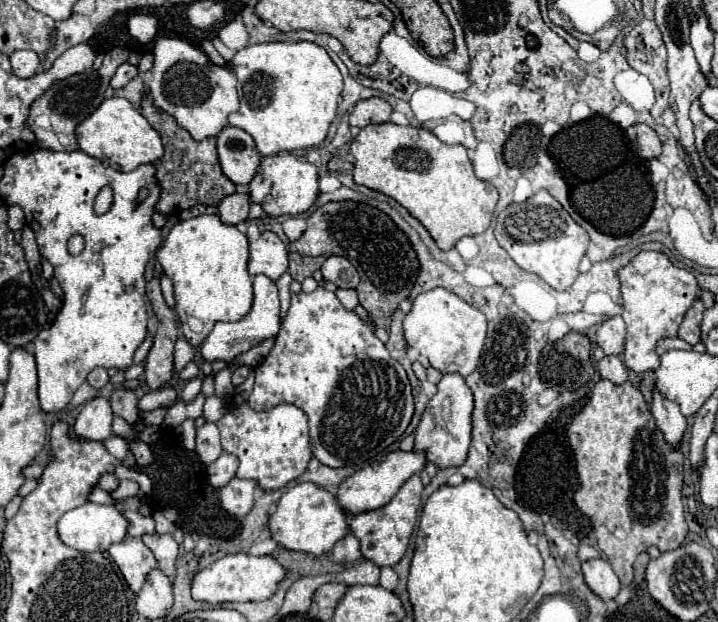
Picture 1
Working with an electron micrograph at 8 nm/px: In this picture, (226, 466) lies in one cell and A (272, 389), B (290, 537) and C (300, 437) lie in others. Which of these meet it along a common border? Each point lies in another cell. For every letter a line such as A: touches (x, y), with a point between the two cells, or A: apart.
A: apart
B: apart
C: touches (237, 458)

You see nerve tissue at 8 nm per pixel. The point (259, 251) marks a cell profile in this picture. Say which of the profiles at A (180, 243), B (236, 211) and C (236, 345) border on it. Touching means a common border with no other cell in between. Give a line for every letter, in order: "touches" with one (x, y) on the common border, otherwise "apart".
A: touches (248, 261)
B: apart
C: touches (266, 277)

